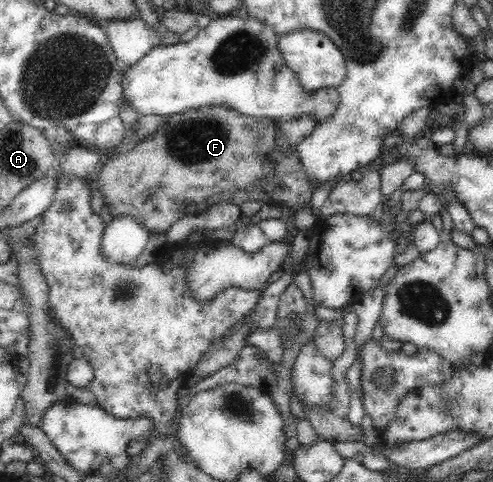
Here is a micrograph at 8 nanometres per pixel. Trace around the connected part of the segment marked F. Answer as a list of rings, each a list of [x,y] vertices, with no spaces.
[[[197,108],[177,115],[169,115],[167,123],[163,123],[157,132],[148,136],[142,143],[133,150],[120,155],[108,155],[105,157],[102,168],[99,170],[97,180],[92,182],[93,191],[97,190],[103,198],[104,205],[107,205],[109,213],[115,218],[119,216],[131,216],[137,223],[143,225],[149,233],[165,233],[166,230],[183,216],[200,216],[216,205],[237,204],[242,205],[247,201],[261,201],[264,204],[282,203],[283,205],[309,204],[313,194],[313,185],[307,179],[307,173],[301,167],[301,161],[296,153],[285,155],[284,147],[281,145],[279,133],[274,121],[271,119],[253,119],[249,116],[242,116],[229,108]]]

